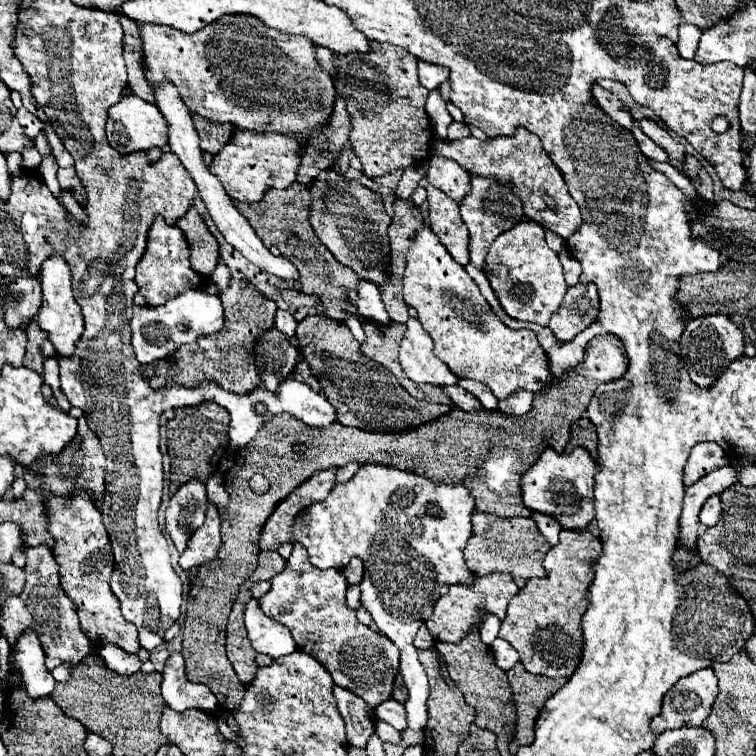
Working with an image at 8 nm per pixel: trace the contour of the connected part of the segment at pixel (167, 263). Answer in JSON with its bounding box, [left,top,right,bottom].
[136,217,206,307]

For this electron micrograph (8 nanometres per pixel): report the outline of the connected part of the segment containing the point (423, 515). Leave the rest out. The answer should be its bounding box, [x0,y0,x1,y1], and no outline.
[292,465,474,731]

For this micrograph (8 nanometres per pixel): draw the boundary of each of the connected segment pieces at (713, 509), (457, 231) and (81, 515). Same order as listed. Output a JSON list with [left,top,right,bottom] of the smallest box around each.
[[700,495,722,527],[426,183,470,265],[46,491,140,653]]

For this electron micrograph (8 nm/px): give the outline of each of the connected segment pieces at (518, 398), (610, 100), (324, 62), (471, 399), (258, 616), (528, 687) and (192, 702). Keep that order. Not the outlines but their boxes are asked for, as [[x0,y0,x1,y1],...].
[[498,389,534,417],[592,85,634,129],[316,47,336,75],[444,385,482,411],[246,599,296,657],[508,663,566,755],[162,653,218,713]]

